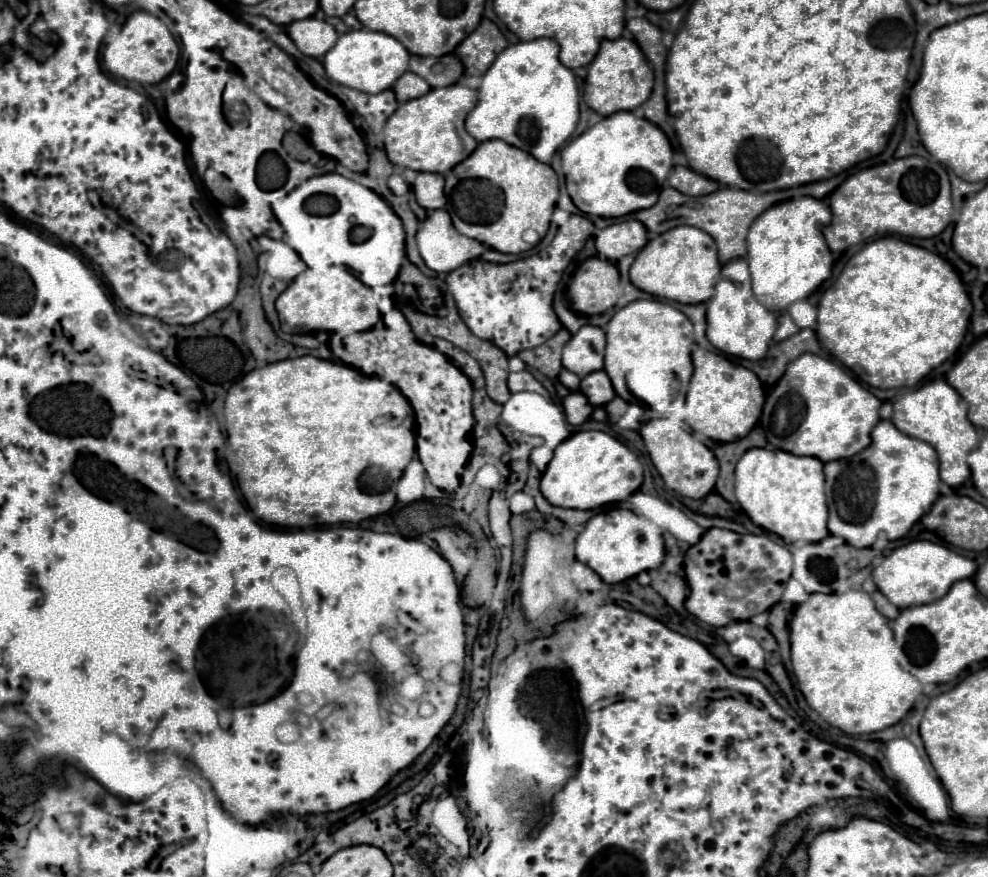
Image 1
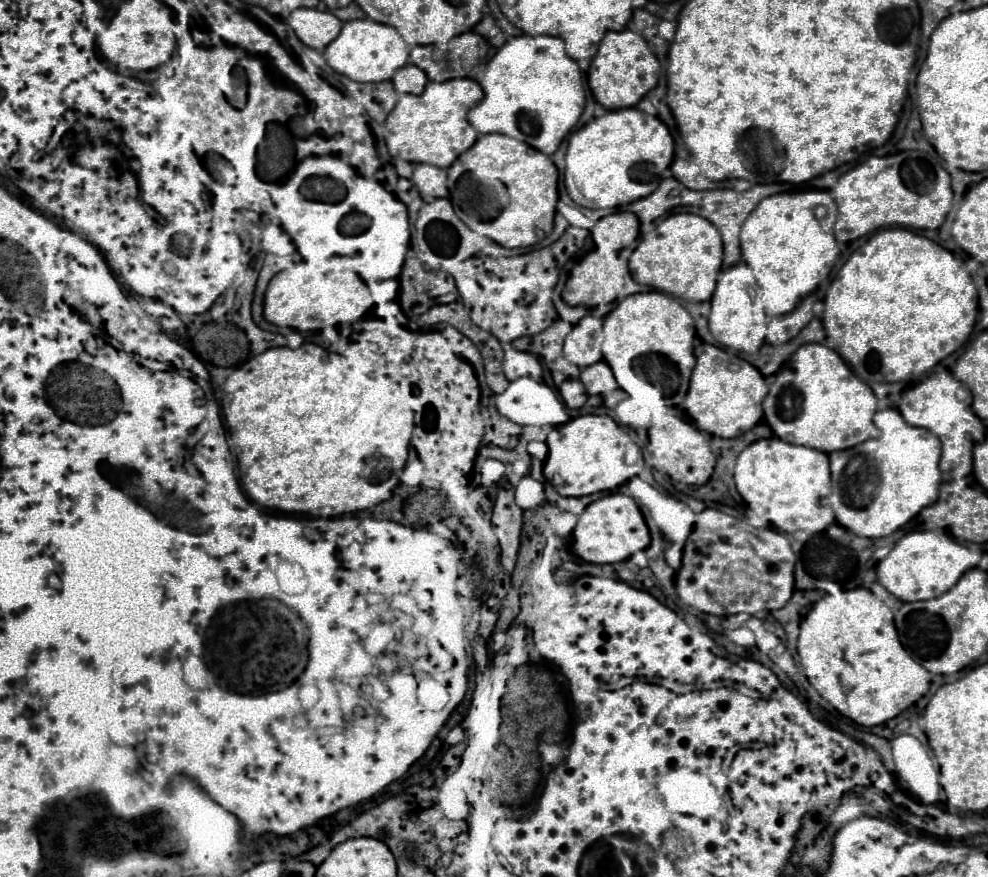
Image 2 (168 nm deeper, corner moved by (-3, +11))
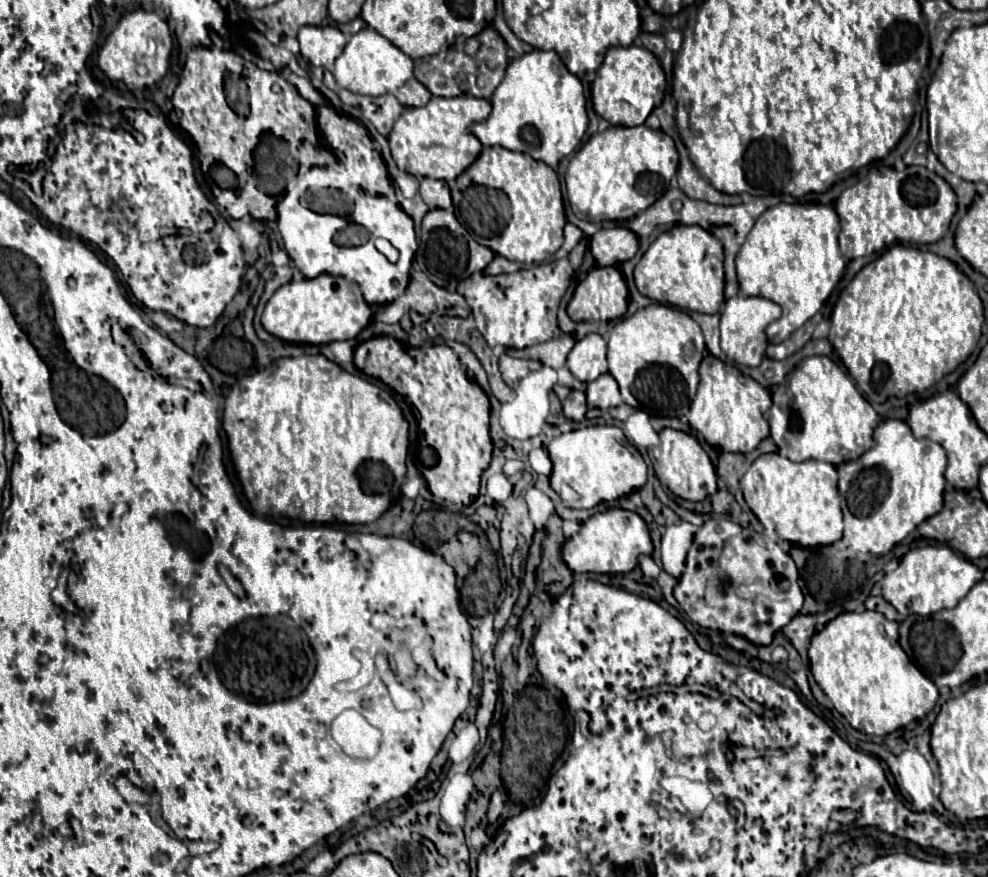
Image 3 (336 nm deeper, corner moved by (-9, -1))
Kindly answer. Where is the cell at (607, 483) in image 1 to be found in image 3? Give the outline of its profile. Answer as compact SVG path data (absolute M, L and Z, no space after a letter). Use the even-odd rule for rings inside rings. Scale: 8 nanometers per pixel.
M587 426L551 440L551 488L563 498L567 508L593 508L645 486L648 467L640 454L640 449L645 448L636 448L625 437L617 426Z

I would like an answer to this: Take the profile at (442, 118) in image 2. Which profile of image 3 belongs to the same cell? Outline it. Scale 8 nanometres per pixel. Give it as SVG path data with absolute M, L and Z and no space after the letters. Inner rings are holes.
M433 96L423 108L405 108L403 116L393 124L389 134L391 156L399 170L413 176L455 180L481 154L483 144L469 132L471 124L485 120L491 114L491 102L485 98Z

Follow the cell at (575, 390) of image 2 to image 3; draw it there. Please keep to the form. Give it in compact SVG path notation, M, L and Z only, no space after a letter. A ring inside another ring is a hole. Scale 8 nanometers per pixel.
M571 390L569 396L563 400L563 414L573 422L583 422L585 420L585 412L587 412L585 392Z

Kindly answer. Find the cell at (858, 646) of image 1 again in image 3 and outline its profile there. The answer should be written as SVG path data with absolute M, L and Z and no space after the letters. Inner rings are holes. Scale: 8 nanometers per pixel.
M863 610L863 612L843 612L811 638L809 662L811 672L819 688L831 698L835 710L857 730L871 736L885 736L895 732L899 726L907 726L911 720L923 718L933 710L939 692L935 684L923 676L917 666L907 658L899 644L899 624L887 620L881 612Z

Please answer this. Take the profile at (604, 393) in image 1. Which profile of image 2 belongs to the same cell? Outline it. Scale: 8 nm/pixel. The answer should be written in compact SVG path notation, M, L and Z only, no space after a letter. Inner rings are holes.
M601 360L601 362L595 362L587 368L581 370L581 378L579 378L585 386L587 386L587 392L589 394L609 394L611 390L617 388L617 382L615 382L615 376L611 372L611 368Z

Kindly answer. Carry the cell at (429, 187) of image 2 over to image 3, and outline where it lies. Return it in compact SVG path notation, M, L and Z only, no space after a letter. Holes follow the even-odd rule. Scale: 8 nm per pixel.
M421 178L419 184L419 194L425 200L429 208L447 208L451 210L451 190L443 180L433 180L433 178Z

